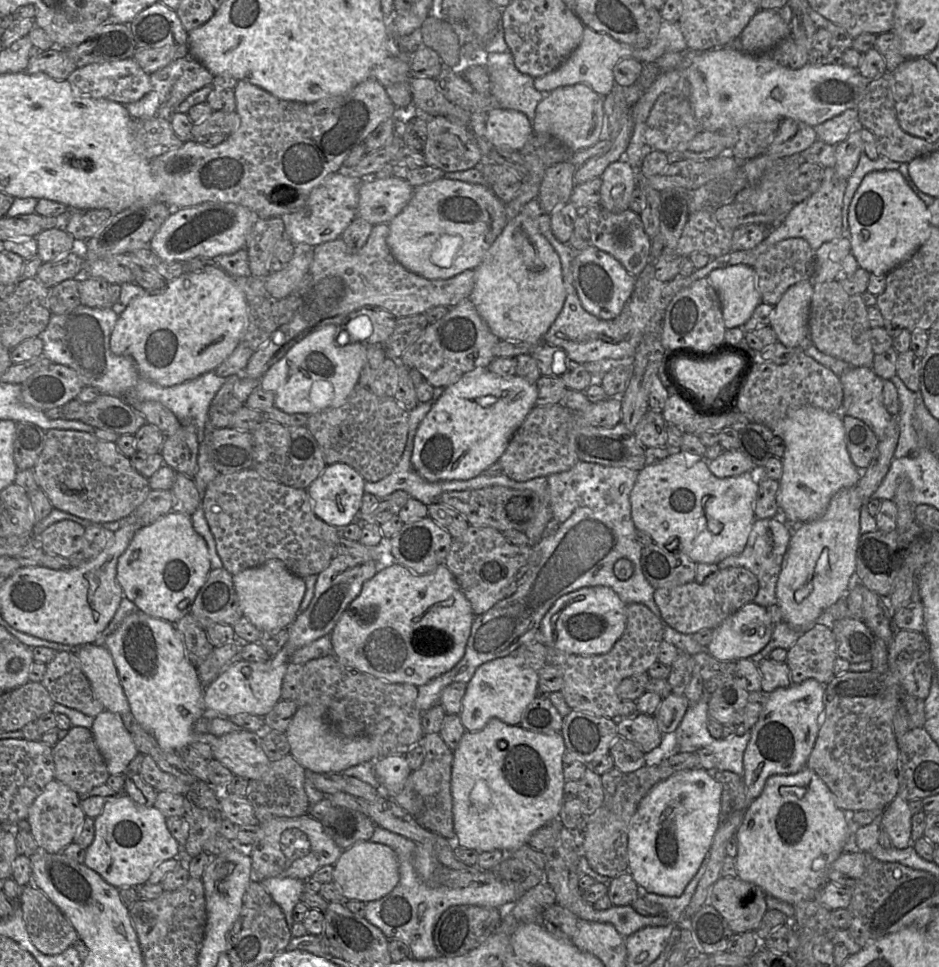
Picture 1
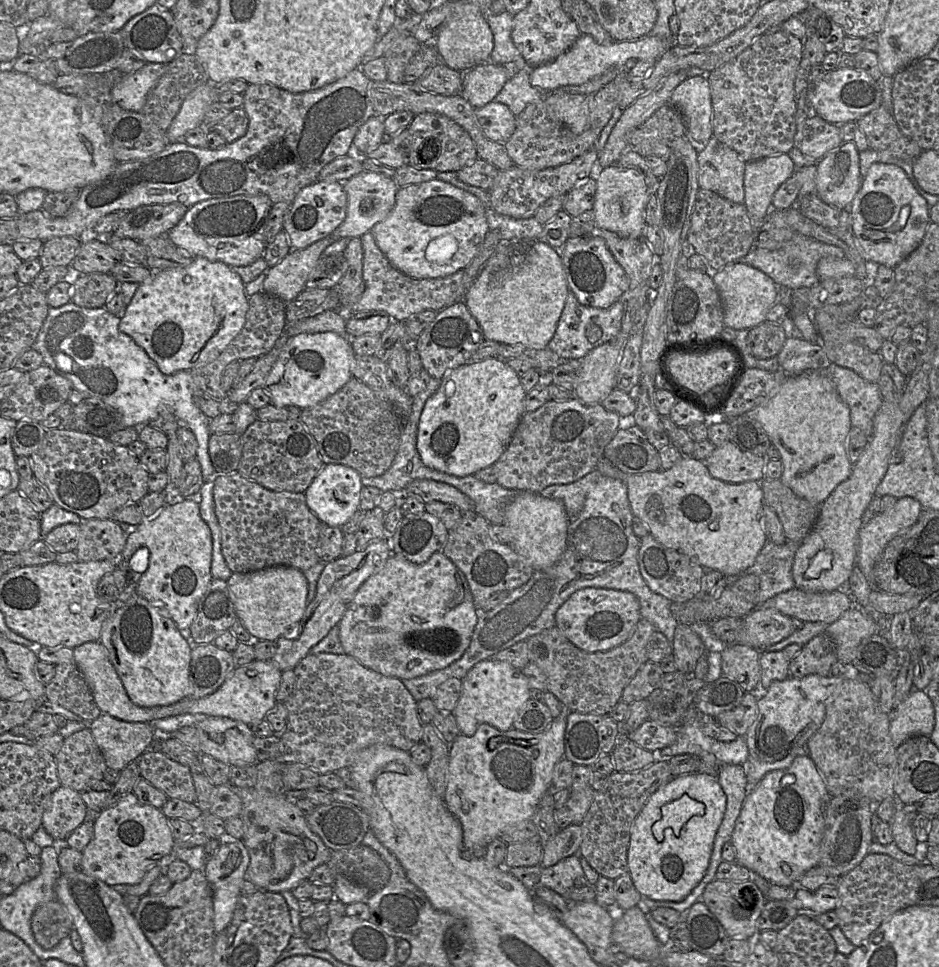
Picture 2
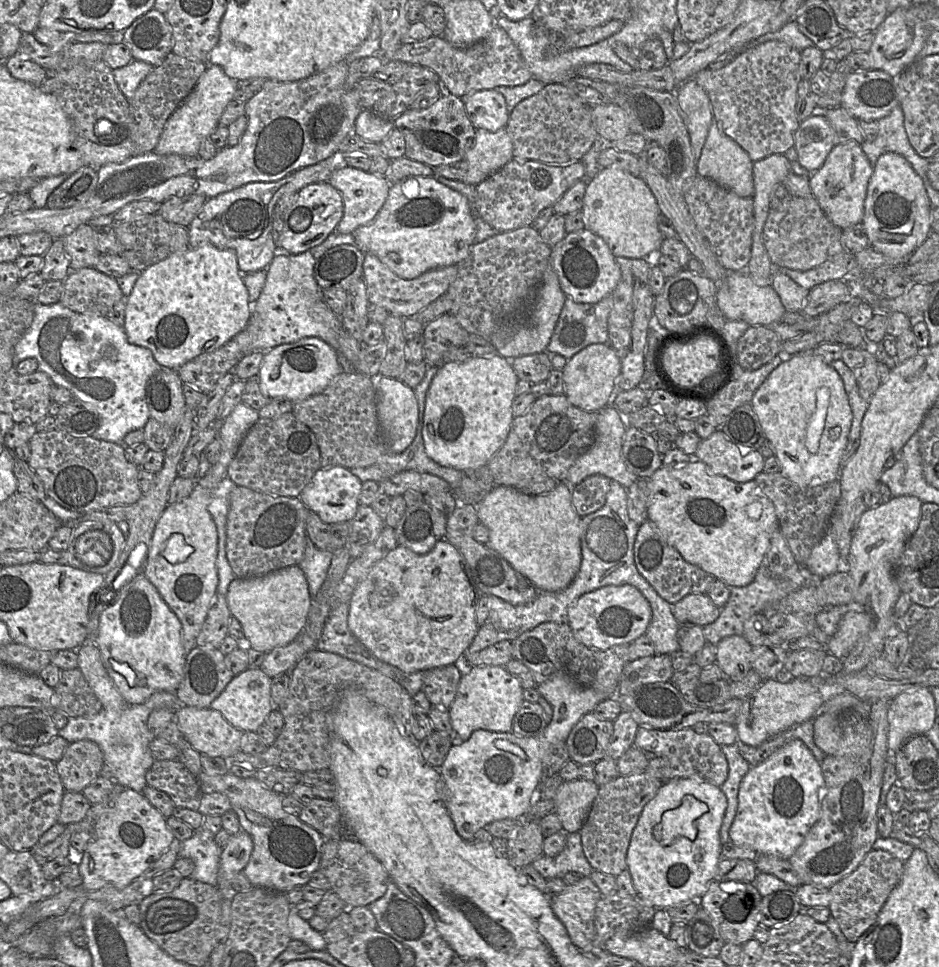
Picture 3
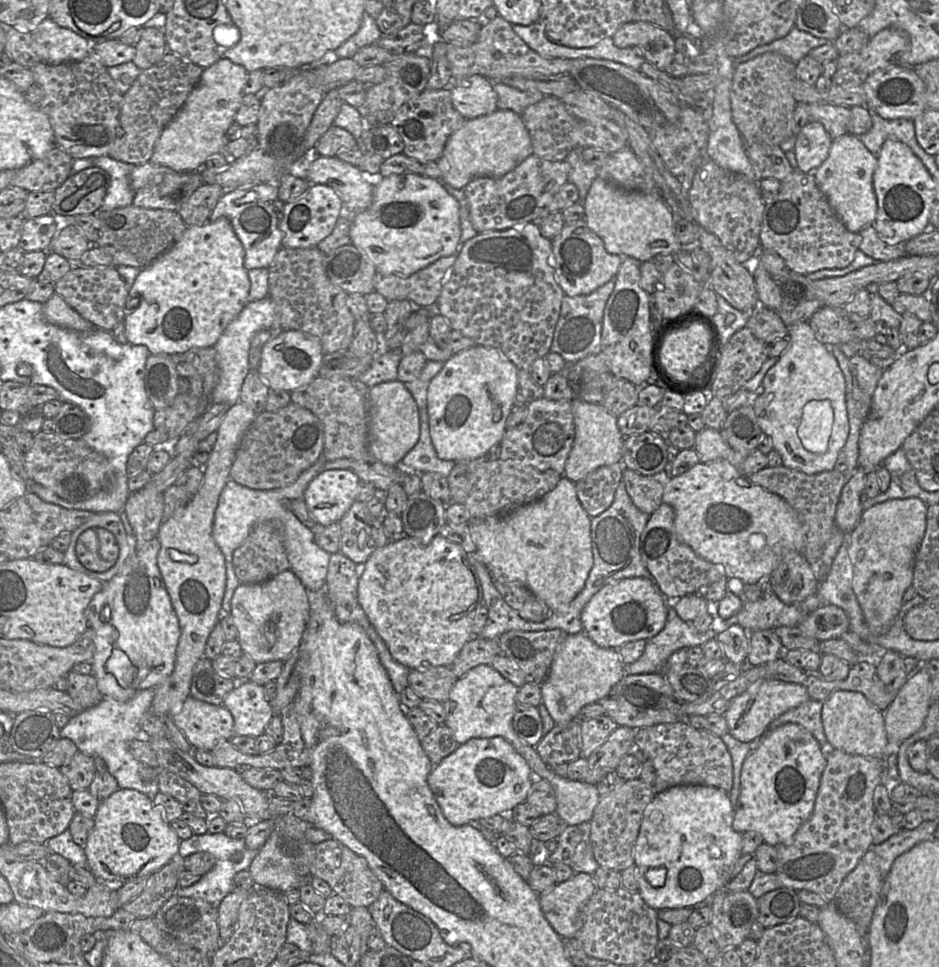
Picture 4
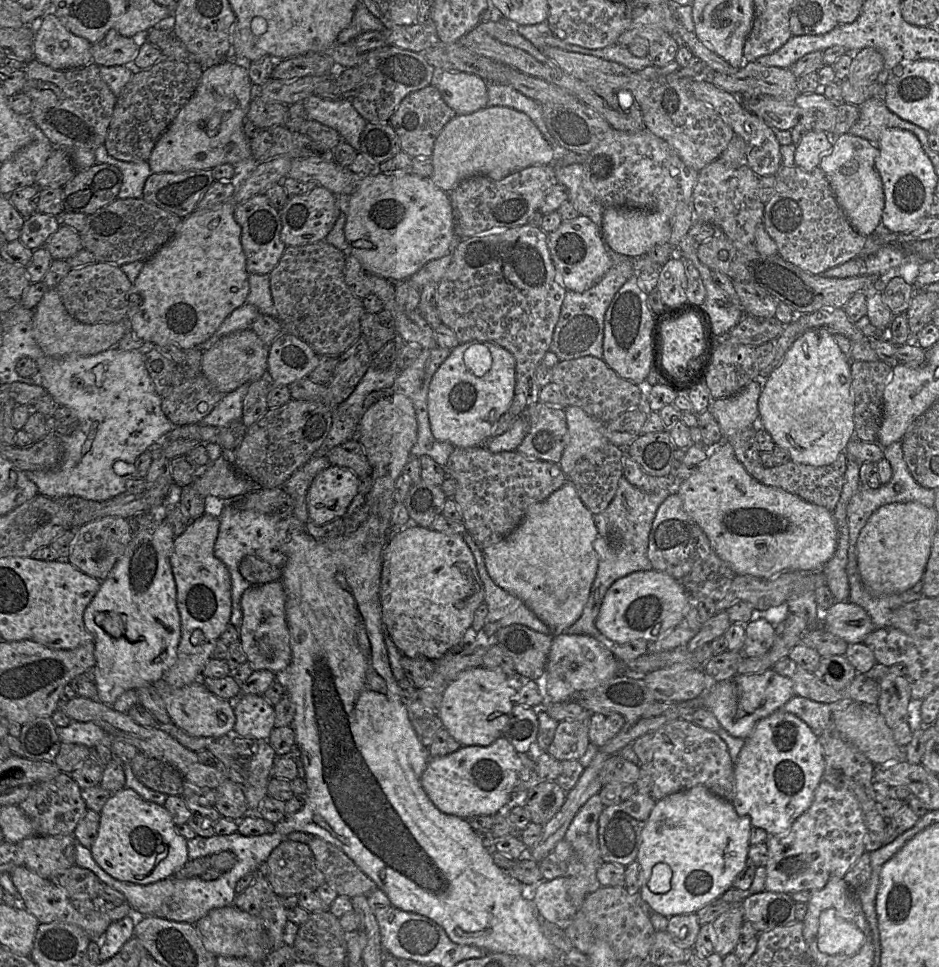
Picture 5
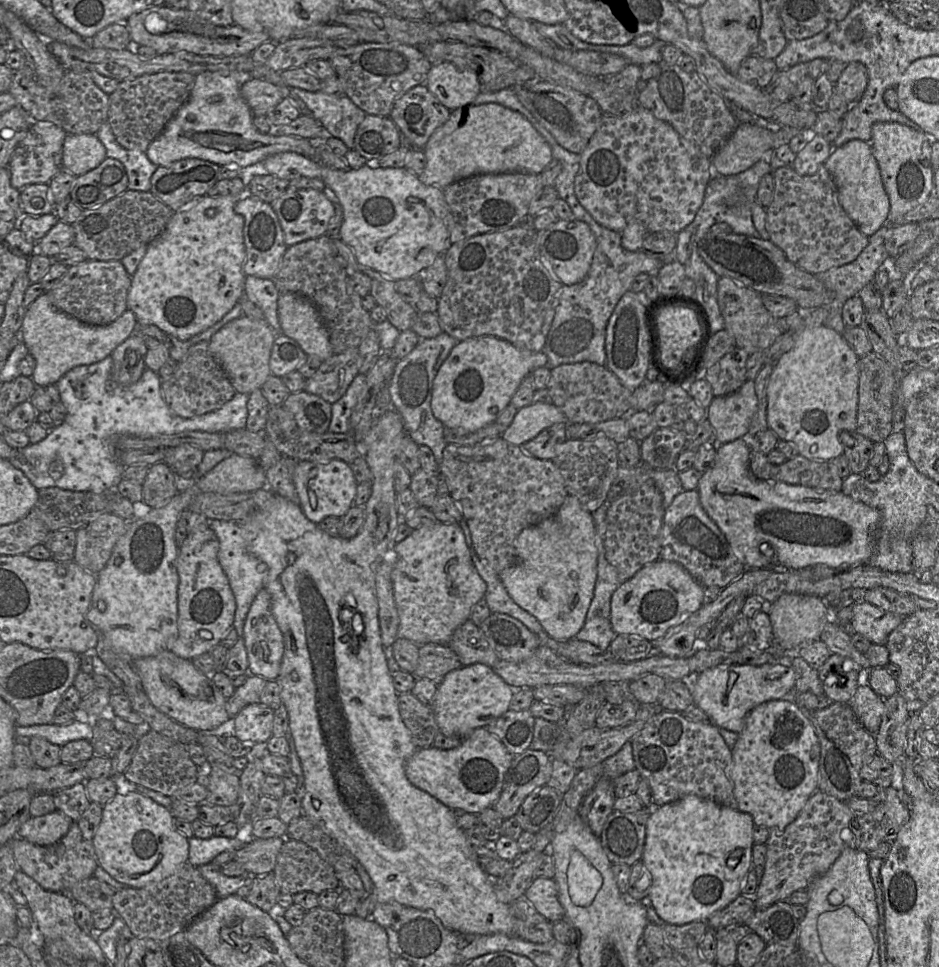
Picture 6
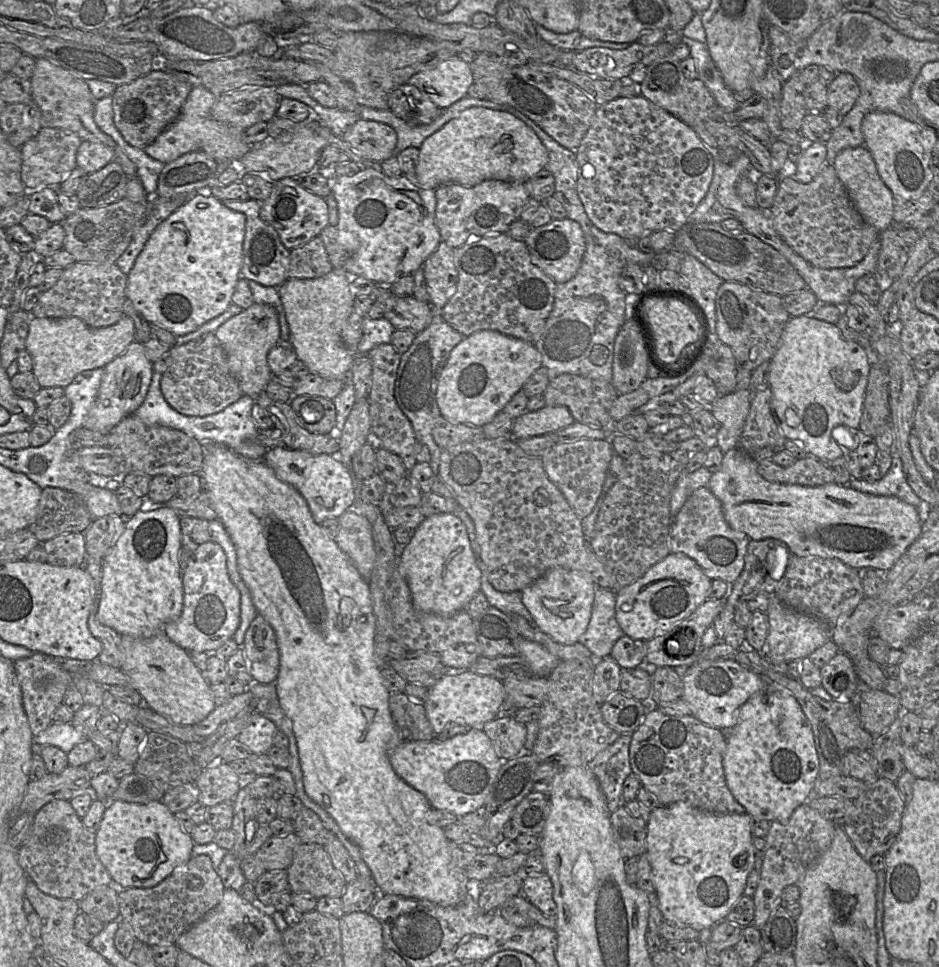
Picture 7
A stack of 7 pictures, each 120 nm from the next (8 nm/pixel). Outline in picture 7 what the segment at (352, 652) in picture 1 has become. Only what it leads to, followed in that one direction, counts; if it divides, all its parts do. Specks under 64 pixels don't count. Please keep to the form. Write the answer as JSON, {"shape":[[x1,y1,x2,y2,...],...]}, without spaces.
{"shape":[[454,513,427,517,399,555,398,569,406,579,412,604,420,613,451,616,465,610,481,591,481,571,476,564,465,524]]}

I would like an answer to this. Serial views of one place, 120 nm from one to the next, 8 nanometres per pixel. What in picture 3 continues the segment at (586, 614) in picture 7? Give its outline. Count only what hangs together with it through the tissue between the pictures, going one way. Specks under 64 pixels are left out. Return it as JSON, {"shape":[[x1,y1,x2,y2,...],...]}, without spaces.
{"shape":[[561,481,553,490,539,495,526,494,511,486,495,486,476,505,480,523,489,529,489,540,485,545,499,553,517,572,531,581,538,591,561,591,579,571,582,560,581,516,572,505,572,490,567,481]]}

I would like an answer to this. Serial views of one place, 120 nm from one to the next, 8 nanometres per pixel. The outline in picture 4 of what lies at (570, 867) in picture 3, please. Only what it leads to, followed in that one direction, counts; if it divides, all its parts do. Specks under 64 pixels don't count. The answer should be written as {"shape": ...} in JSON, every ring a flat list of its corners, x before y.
{"shape":[[590,821,567,825,557,837,557,848,551,852,548,864,563,863,575,873,593,873,600,866,596,861,590,841]]}

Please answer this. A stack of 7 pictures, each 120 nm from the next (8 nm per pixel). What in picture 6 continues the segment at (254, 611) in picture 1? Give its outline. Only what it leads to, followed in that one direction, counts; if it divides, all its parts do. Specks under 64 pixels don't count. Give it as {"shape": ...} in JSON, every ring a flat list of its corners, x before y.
{"shape":[[265,588,257,593,251,604,244,624,243,638,248,657,248,673,261,676,267,681,276,680,284,655,284,640,272,613,270,594]]}

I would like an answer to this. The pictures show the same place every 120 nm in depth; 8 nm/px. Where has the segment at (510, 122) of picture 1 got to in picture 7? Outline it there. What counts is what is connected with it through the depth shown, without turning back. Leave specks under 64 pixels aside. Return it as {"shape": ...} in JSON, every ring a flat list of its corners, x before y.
{"shape":[[460,57,446,59,430,69,418,72,408,81,440,109,446,109,468,96,473,83,470,61]]}

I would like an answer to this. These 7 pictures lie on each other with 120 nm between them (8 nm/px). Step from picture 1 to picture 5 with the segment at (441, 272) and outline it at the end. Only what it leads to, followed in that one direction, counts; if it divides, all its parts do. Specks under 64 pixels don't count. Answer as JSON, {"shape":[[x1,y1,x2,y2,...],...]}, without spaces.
{"shape":[[390,171,358,178,358,185,349,196,344,235,349,252,354,255,367,273,392,282,409,279,431,260,448,253,455,234,452,205,448,193,437,188,430,178,423,178,411,171]]}

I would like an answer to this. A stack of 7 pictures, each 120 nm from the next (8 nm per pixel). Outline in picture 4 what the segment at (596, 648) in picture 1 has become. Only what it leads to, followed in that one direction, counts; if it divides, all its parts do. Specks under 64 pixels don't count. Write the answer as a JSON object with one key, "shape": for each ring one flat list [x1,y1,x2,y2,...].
{"shape":[[644,577,625,578,605,585,582,610,583,632,600,647,612,649,654,637,664,628,668,612,668,598,657,588,655,582]]}

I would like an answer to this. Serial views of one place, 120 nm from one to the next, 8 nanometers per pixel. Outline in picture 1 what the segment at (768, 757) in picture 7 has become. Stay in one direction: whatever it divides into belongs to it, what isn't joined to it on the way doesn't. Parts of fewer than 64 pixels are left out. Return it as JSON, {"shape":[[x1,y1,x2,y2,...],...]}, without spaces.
{"shape":[[806,766,794,774,771,775,761,794,746,809,736,831,737,877,790,904,814,900,818,888,827,881,830,865,844,852,849,832,845,812,837,805,835,795,810,767]]}

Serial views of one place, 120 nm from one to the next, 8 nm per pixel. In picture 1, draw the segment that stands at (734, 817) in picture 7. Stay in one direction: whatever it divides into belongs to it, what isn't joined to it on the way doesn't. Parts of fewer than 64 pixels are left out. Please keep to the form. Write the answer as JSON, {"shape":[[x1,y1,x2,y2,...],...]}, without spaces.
{"shape":[[705,769,681,770,654,786,641,800,628,827,628,871,643,890,680,896,710,850,719,827,722,786]]}

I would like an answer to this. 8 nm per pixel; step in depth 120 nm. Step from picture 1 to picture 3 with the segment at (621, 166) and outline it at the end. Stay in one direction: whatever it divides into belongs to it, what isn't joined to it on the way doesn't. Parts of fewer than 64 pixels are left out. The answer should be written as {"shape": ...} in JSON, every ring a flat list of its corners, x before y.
{"shape":[[617,167,601,168,597,175,587,182,581,211,584,216,585,228,600,236,615,257,639,259,653,258,657,255,664,239,657,225,660,209,652,191,640,177]]}

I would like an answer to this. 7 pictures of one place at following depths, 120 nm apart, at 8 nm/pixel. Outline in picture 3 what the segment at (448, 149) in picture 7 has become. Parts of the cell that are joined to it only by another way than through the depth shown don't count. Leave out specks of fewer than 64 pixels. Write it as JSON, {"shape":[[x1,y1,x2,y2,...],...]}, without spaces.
{"shape":[[506,128,496,132,478,129,474,143,464,158,468,164,468,170,462,181,466,184,477,185,513,159,513,143]]}

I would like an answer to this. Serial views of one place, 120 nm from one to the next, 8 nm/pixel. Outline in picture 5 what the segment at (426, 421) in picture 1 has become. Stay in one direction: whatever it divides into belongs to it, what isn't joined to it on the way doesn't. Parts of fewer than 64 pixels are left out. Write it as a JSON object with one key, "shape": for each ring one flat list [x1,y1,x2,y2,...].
{"shape":[[474,340,451,349,429,385,427,408,433,436,455,447,484,445,515,395,516,360,507,349]]}

